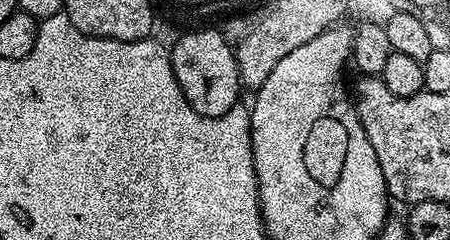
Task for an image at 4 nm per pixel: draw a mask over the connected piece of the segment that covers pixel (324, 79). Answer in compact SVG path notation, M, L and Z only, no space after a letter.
M338 24L333 28L325 29L312 40L300 44L300 48L288 52L288 56L284 56L284 60L280 60L280 64L276 64L276 68L272 68L272 72L268 72L264 84L253 95L255 96L254 106L249 107L252 159L258 158L258 174L262 174L262 202L266 202L266 218L270 218L270 222L310 222L310 218L314 218L315 208L320 208L320 204L324 200L328 180L332 179L334 174L339 173L342 158L352 153L357 147L354 146L357 142L365 143L366 133L358 119L355 99L352 97L351 91L350 94L346 91L346 82L342 79L342 69L345 68L346 62L348 66L352 58L352 30L342 25Z

